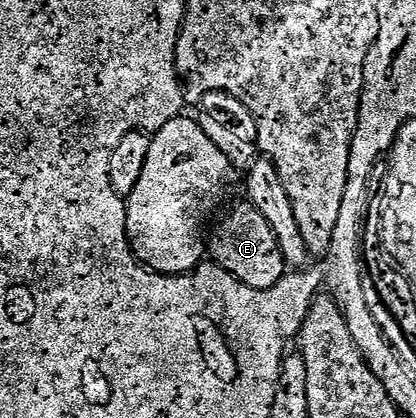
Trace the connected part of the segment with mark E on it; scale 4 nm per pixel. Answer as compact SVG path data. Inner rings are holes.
M251 203L243 204L234 206L228 218L213 233L211 230L206 241L206 253L215 264L246 283L246 287L269 289L284 278L284 256L270 223L266 223L266 215L259 213Z

